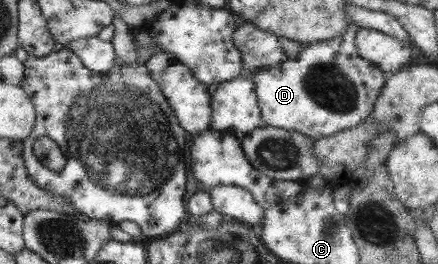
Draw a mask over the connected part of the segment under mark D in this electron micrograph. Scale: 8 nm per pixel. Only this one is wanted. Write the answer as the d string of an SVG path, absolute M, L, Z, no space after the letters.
M350 22L339 36L308 43L299 49L299 56L279 65L275 64L259 69L251 77L251 80L255 83L262 123L288 131L300 132L315 141L361 124L375 110L377 97L384 87L387 75L359 56L355 44L357 30L359 30L359 26Z

